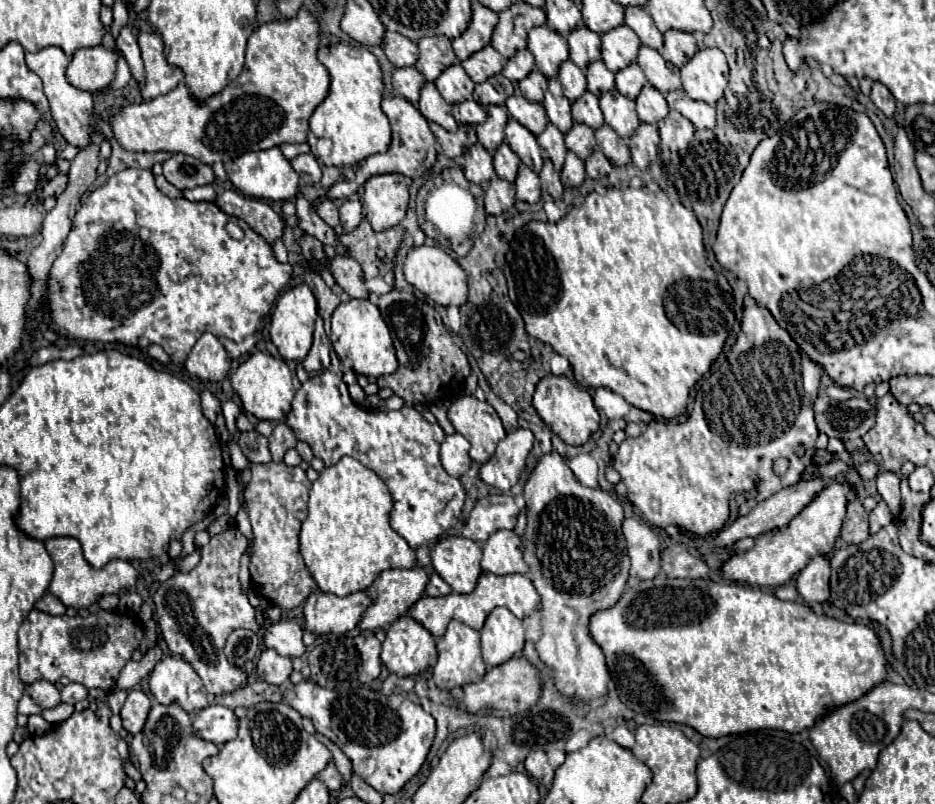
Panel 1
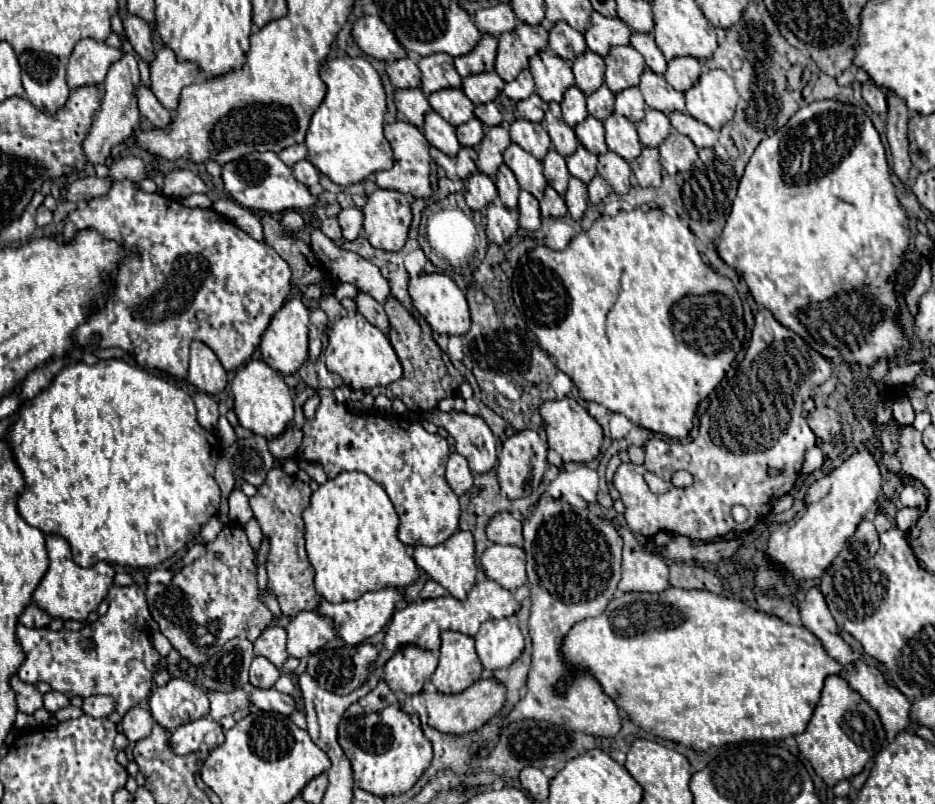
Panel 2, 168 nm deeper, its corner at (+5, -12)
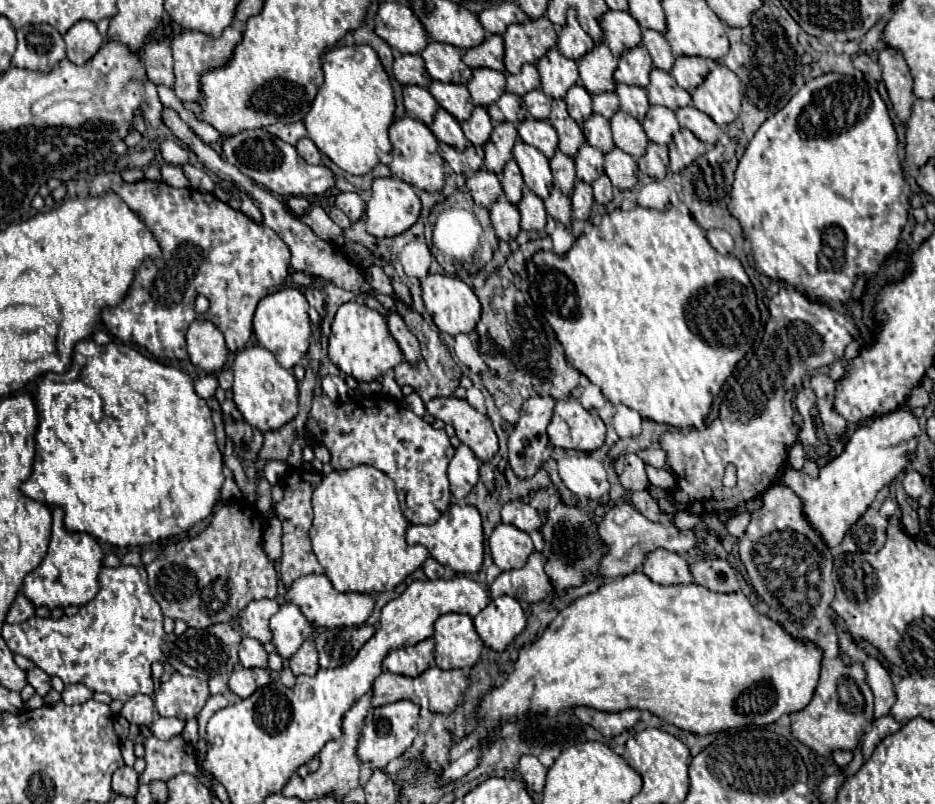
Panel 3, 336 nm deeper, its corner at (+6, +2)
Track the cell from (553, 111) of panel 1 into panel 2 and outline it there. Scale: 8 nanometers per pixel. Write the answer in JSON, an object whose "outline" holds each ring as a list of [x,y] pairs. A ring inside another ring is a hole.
{"outline":[[[555,102],[549,104],[549,110],[547,110],[547,114],[545,114],[545,128],[547,128],[549,136],[551,136],[553,148],[555,148],[563,158],[571,156],[571,154],[577,150],[577,146],[579,146],[577,136],[575,136],[573,128],[569,128],[569,126],[565,124],[565,120],[563,120],[563,116],[561,116],[561,108],[559,108],[559,104],[555,104]]]}

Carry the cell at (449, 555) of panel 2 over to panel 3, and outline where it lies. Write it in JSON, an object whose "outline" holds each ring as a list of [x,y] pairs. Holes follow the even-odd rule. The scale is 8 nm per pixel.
{"outline":[[[452,504],[446,514],[440,516],[432,526],[410,526],[406,532],[406,540],[410,544],[422,544],[428,548],[428,554],[440,562],[442,566],[452,568],[460,574],[476,574],[482,566],[484,554],[484,534],[482,534],[482,520],[474,506],[458,506]]]}

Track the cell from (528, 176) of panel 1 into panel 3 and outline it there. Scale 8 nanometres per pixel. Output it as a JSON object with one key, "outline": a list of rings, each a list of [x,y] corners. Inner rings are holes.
{"outline":[[[524,188],[522,200],[518,204],[520,216],[522,216],[522,230],[542,230],[546,226],[546,210],[542,200]]]}

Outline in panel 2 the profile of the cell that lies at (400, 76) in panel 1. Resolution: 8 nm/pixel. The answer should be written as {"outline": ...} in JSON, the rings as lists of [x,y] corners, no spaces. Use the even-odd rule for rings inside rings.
{"outline":[[[409,88],[409,90],[397,90],[395,92],[395,106],[405,118],[415,124],[417,128],[423,128],[425,114],[431,112],[431,106],[425,98],[425,94],[419,88]]]}

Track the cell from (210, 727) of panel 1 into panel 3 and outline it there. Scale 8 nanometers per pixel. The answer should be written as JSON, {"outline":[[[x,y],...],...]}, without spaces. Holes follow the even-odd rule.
{"outline":[[[158,718],[156,722],[152,722],[152,732],[160,740],[170,740],[170,738],[182,734],[184,726],[186,726],[186,720],[182,720],[182,718]]]}

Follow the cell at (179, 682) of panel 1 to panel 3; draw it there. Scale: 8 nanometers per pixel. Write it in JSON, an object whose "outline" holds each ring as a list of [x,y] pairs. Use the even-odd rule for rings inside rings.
{"outline":[[[174,672],[168,682],[160,684],[154,696],[154,704],[160,716],[176,716],[190,720],[202,710],[208,698],[210,692],[206,682],[198,680],[196,676],[182,676]]]}

